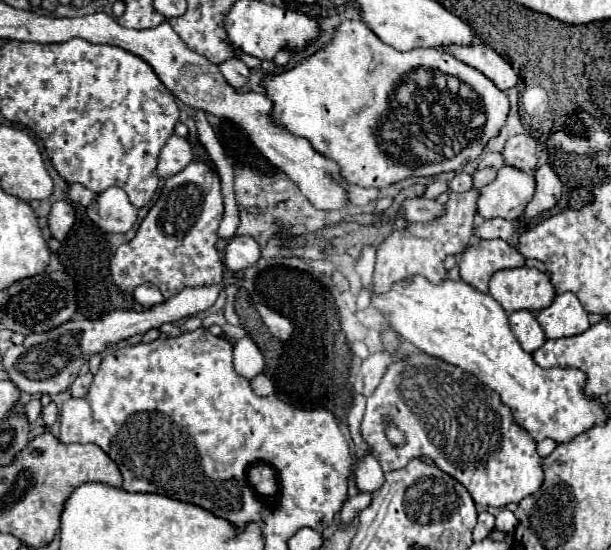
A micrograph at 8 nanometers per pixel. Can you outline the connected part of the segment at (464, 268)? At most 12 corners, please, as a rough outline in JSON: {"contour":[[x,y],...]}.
{"contour":[[501,239],[463,251],[459,275],[487,293],[501,269],[523,267],[525,257]]}

